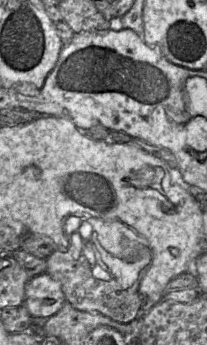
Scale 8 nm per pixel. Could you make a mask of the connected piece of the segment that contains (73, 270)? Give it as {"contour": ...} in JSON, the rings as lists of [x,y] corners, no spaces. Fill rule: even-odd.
{"contour":[[[96,217],[83,220],[80,228],[70,234],[67,251],[54,251],[46,258],[47,270],[62,287],[66,301],[74,308],[97,312],[120,323],[130,323],[142,305],[139,286],[151,255],[145,241],[123,220]]]}

